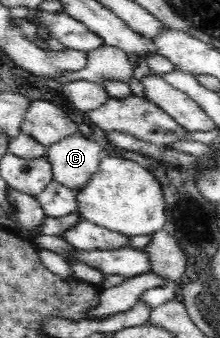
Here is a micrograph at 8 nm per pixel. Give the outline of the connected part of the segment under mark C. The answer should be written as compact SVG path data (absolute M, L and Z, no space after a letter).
M73 134L46 148L54 181L75 191L83 188L99 170L103 152L91 138Z

